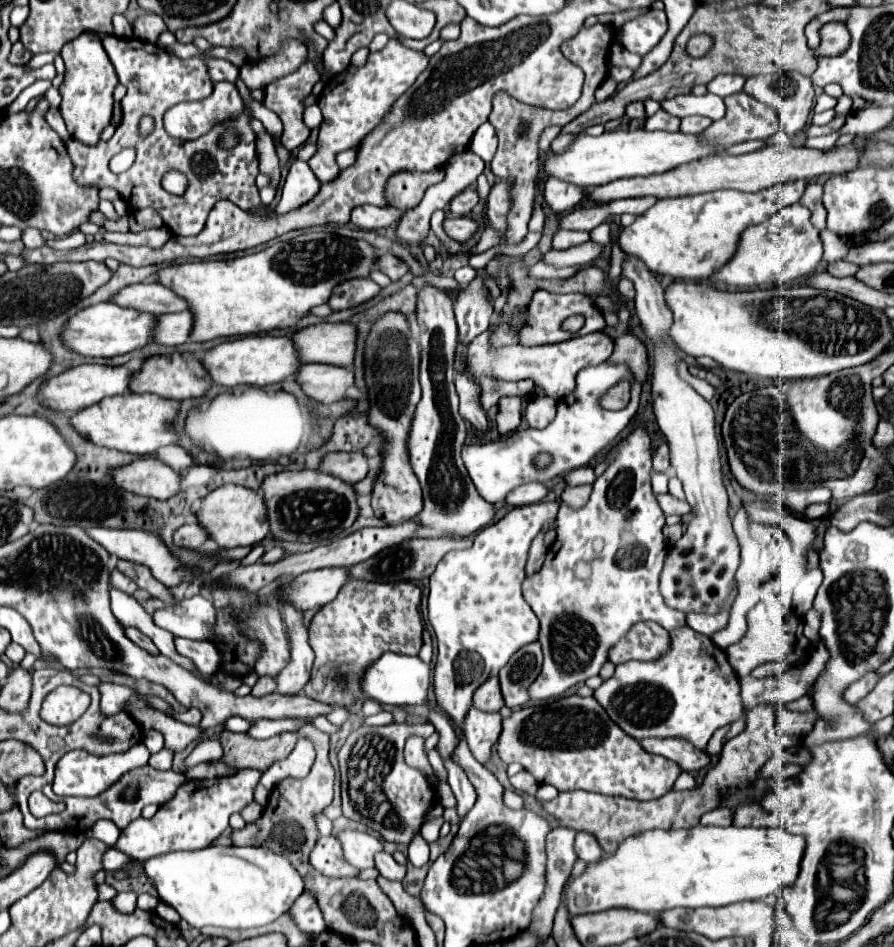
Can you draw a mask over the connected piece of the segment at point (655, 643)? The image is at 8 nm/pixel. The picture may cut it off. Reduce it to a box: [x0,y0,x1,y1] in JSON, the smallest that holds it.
[609,622,669,664]

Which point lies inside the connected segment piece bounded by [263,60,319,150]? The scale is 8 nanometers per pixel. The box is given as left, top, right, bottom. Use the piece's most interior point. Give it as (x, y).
(285, 96)

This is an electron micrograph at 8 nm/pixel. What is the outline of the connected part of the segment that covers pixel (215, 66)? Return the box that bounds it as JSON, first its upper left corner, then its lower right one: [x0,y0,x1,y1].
[207,58,239,84]

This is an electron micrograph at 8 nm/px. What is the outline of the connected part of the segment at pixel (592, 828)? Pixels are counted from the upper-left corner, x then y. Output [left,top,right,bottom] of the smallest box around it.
[539,704,777,856]

